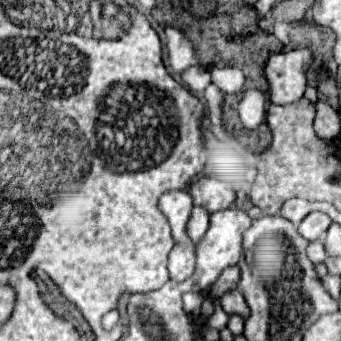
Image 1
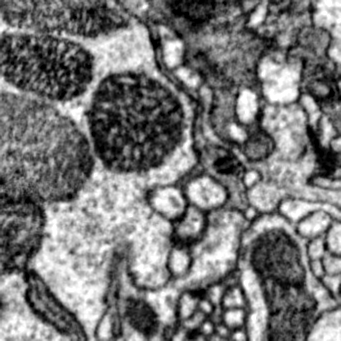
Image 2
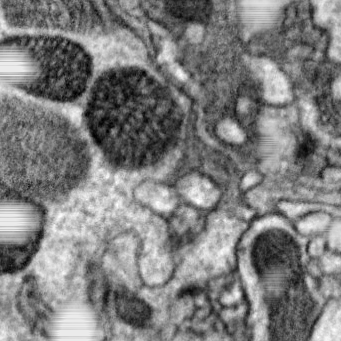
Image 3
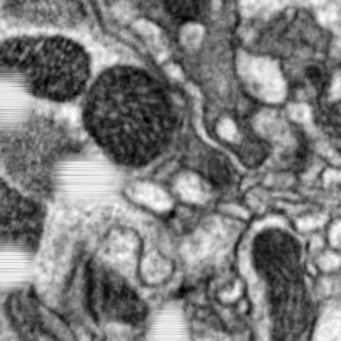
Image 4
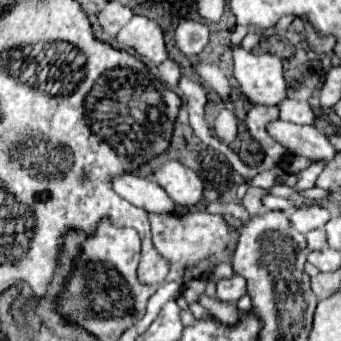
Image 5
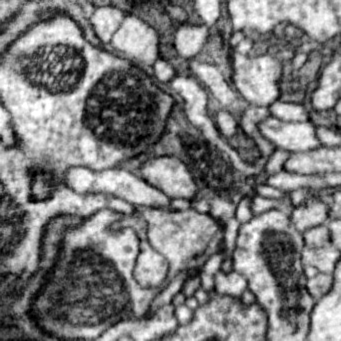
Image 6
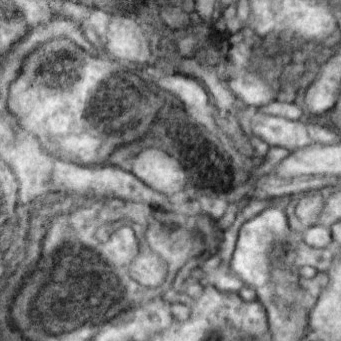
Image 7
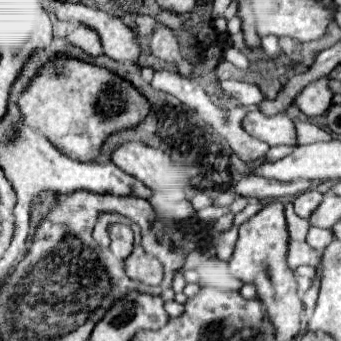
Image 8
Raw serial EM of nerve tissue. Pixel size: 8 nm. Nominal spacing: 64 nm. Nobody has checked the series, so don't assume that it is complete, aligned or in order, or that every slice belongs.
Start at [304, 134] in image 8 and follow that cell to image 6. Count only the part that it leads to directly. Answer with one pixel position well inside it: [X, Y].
[329, 138]

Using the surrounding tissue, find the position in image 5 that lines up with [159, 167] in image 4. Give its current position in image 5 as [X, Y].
[159, 167]

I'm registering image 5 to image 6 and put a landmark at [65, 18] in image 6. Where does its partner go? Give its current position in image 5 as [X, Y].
[65, 18]

